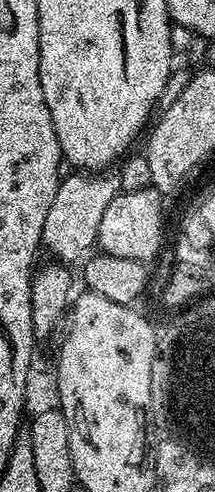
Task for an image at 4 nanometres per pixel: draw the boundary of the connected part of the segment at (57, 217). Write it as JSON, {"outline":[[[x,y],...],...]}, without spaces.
{"outline":[[[115,170],[72,174],[76,175],[65,174],[61,178],[58,193],[54,193],[54,201],[50,204],[50,213],[46,213],[46,225],[42,225],[40,238],[41,244],[56,251],[55,258],[65,265],[72,265],[75,259],[83,260],[97,246],[98,225],[106,213],[106,205],[110,205],[121,192],[120,177]]]}

